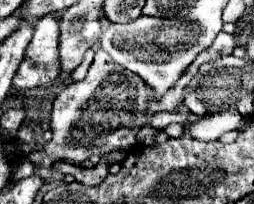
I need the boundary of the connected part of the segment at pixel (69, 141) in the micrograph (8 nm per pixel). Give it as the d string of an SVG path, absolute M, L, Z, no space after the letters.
M220 32L214 38L212 46L206 52L202 52L196 58L196 62L192 62L188 72L180 76L178 84L172 90L168 90L164 98L156 98L156 92L152 90L152 86L140 82L140 76L112 62L112 58L104 50L98 50L92 66L88 68L88 74L82 80L68 84L56 96L52 118L50 118L52 140L48 146L44 146L38 152L38 160L46 166L52 166L56 160L68 160L72 164L82 164L90 156L100 156L114 148L130 150L132 146L136 146L136 132L146 124L148 116L154 112L162 112L162 110L166 112L178 110L184 104L184 88L198 74L200 66L232 54L234 46L236 46L236 34Z

